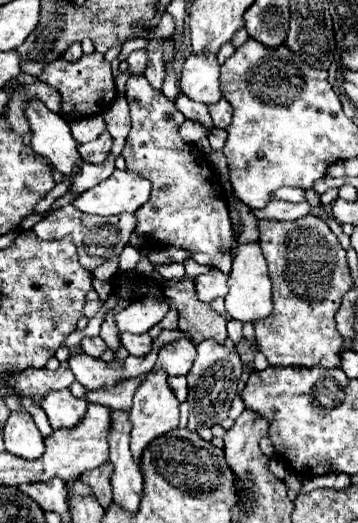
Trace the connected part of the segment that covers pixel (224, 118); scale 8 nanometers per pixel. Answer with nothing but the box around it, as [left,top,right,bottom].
[208,98,232,128]

